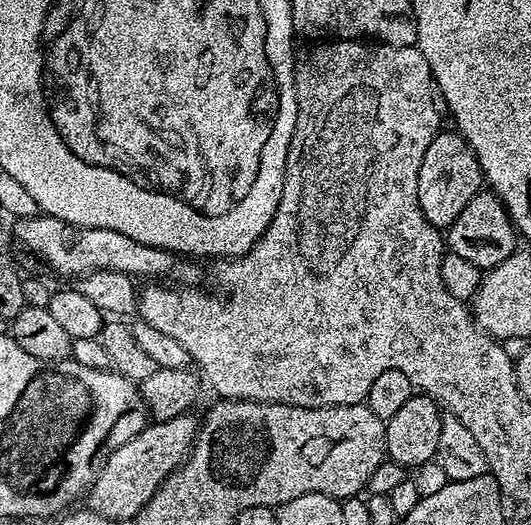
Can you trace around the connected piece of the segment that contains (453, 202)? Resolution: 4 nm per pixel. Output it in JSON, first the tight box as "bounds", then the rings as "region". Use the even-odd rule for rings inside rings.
{"bounds":[418,132,485,231],"region":[[[437,132],[430,147],[426,147],[426,155],[422,155],[422,167],[418,167],[418,203],[422,207],[422,215],[441,231],[447,230],[454,219],[462,215],[462,207],[466,207],[466,203],[470,203],[485,184],[484,173],[474,151],[459,132],[451,132]]]}

